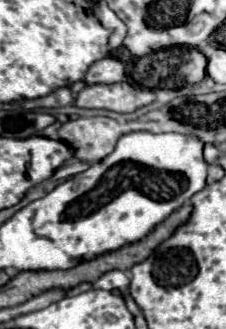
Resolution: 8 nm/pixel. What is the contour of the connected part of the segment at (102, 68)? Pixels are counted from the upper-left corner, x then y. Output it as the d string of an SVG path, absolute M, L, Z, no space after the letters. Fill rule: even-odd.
M103 57L99 61L95 61L87 75L85 75L85 83L119 83L123 81L125 75L125 63L121 59L115 57Z

